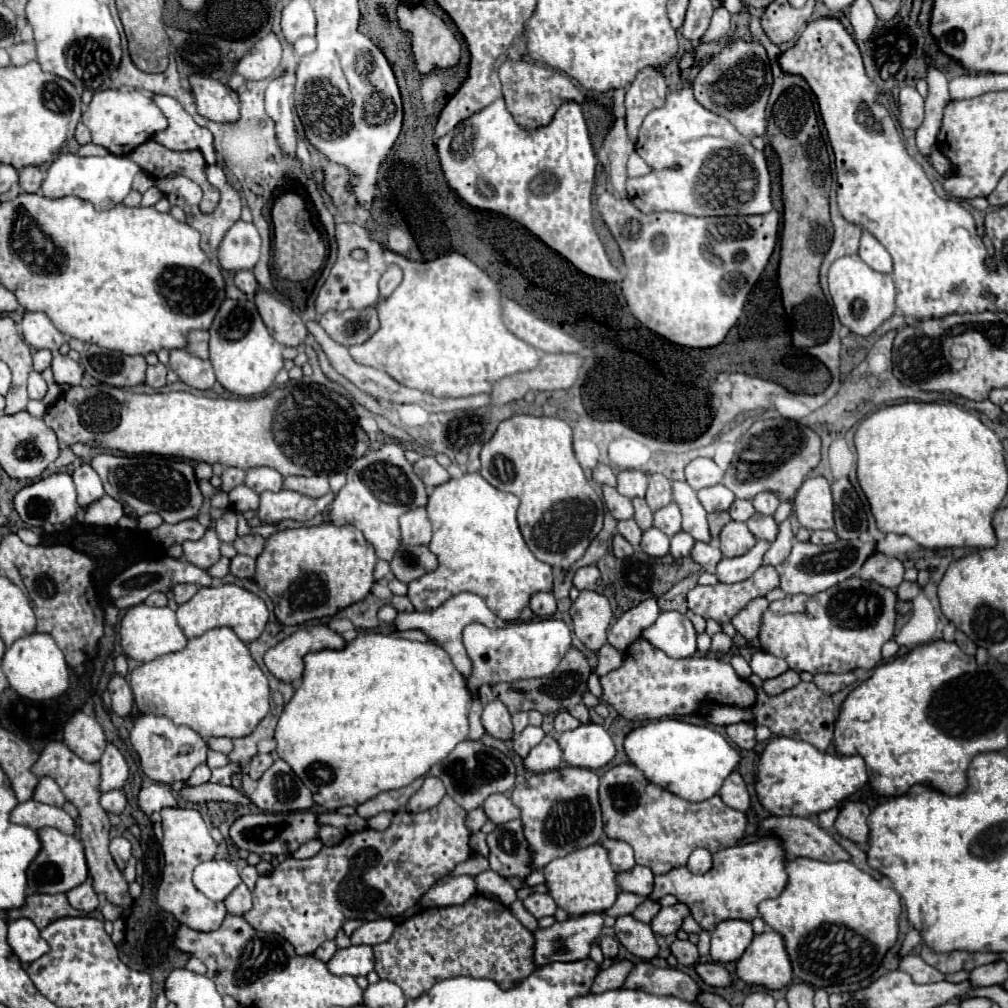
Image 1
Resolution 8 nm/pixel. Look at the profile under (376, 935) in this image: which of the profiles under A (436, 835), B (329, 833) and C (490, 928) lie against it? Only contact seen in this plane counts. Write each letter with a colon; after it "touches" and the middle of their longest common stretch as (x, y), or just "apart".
A: touches (377, 918)
B: apart
C: touches (387, 939)

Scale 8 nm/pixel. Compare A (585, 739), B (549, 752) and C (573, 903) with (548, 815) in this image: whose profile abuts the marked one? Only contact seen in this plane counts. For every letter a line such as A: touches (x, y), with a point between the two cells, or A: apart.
A: touches (584, 767)
B: touches (546, 770)
C: touches (570, 852)

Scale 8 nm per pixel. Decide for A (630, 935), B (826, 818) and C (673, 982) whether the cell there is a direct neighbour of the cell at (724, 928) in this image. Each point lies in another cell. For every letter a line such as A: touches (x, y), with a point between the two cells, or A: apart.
A: apart
B: apart
C: apart

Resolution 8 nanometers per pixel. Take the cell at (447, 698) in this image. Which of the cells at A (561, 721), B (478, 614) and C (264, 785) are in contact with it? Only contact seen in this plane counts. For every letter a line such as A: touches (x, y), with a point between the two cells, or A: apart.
A: apart
B: touches (449, 658)
C: touches (299, 778)

